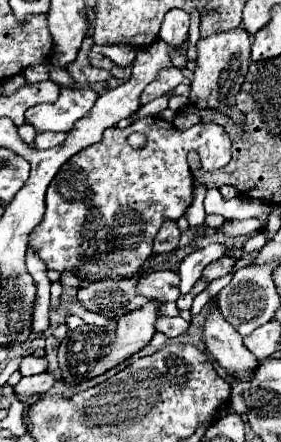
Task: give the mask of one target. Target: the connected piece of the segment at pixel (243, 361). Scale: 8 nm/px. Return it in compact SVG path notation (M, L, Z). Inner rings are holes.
M215 305L205 321L203 337L207 351L217 359L217 363L229 377L241 381L253 377L255 369L259 367L259 359L251 351L247 351L243 337L237 335L237 331L221 317Z

